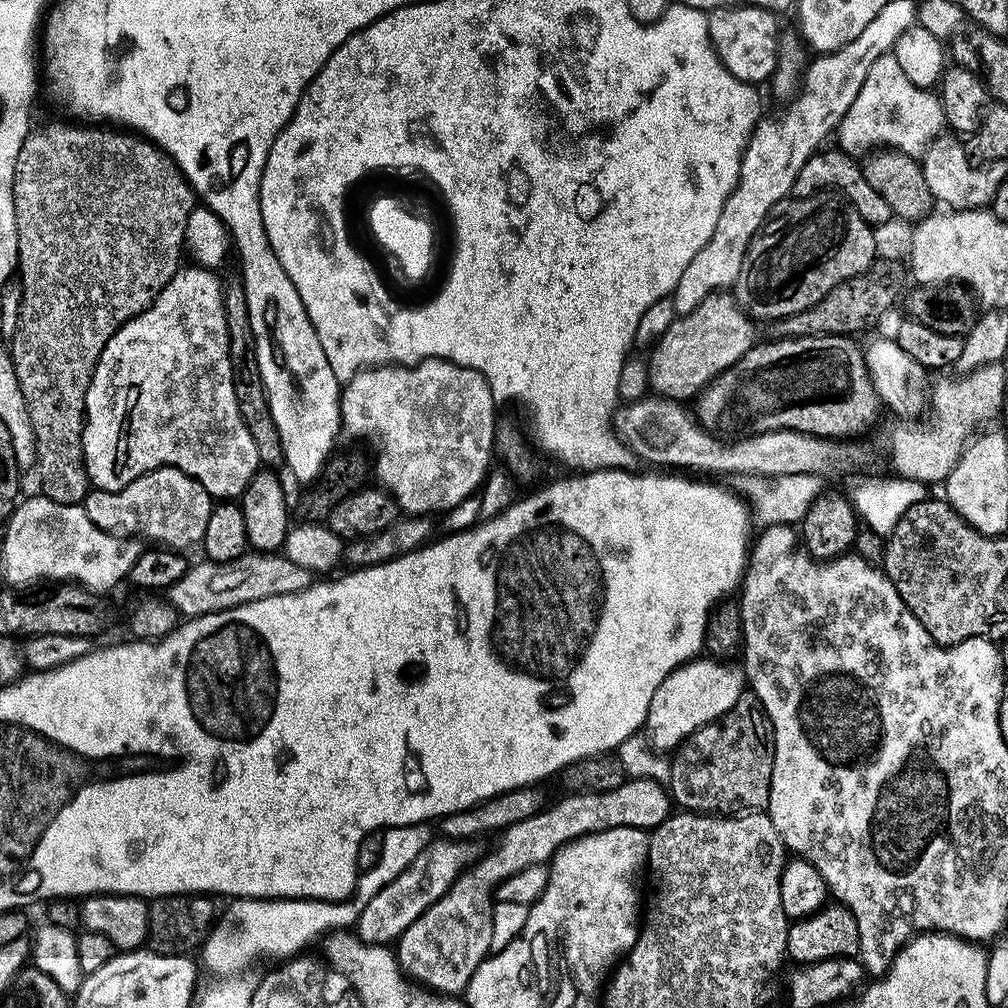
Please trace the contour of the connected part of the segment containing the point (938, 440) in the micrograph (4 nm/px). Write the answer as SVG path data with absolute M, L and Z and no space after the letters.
M1003 363L983 364L973 372L957 375L957 380L935 381L931 389L932 417L925 424L904 422L892 432L892 464L899 477L919 480L927 486L946 480L959 462L965 441L980 428L979 424L999 414L1004 404L1004 367Z

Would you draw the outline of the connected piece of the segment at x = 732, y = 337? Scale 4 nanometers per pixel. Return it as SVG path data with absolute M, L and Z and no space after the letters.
M731 291L712 292L698 306L694 306L694 310L677 315L671 326L656 340L650 352L652 358L647 359L649 389L657 397L679 402L691 401L699 396L700 391L708 387L717 376L721 376L728 368L735 366L757 344L755 326L757 327L753 317L740 307L740 303Z

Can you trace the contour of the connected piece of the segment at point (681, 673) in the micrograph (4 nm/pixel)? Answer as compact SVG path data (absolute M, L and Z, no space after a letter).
M693 658L687 664L680 665L673 672L669 672L667 678L662 682L662 686L658 686L658 690L654 690L654 698L650 698L650 710L648 711L648 719L646 721L646 733L651 741L653 749L656 750L675 750L688 736L694 734L700 727L707 724L714 723L720 716L724 716L727 712L738 702L741 695L746 692L746 677L743 667L734 666L735 663L725 662L723 659L705 658L706 660L700 661L700 658Z

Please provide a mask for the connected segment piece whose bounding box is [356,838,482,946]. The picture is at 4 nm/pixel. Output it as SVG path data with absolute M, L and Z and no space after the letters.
M435 839L398 877L368 902L356 923L359 939L367 944L386 946L395 943L417 918L459 881L464 870L480 858L482 850L476 844L469 839Z

